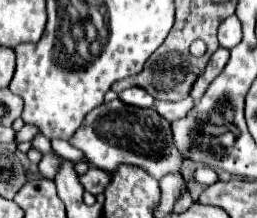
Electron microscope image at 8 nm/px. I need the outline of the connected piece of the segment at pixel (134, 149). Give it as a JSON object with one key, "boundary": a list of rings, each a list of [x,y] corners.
{"boundary":[[[114,99],[92,109],[82,127],[70,139],[74,147],[84,151],[86,161],[104,171],[116,171],[120,163],[140,167],[154,179],[162,179],[168,173],[182,173],[184,157],[172,143],[172,123],[166,121],[156,109],[140,109]]]}

